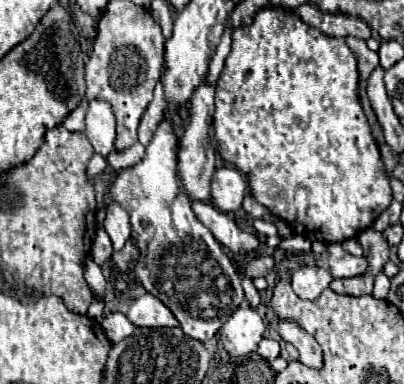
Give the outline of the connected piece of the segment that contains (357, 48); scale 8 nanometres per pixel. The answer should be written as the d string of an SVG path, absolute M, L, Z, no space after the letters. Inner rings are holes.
M348 36L346 38L350 50L356 54L358 58L358 72L360 72L360 80L366 82L366 78L372 74L374 68L378 68L378 54L372 52L364 40L358 40L358 38L352 38Z

